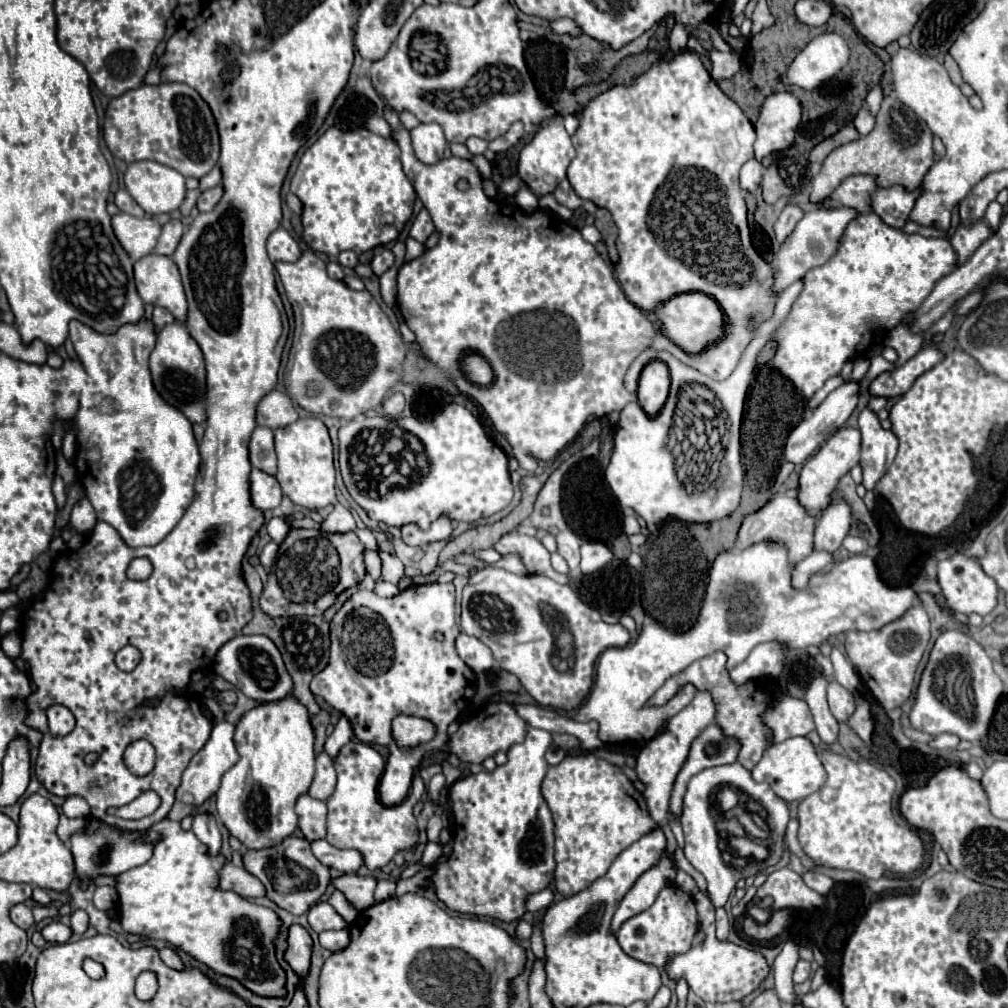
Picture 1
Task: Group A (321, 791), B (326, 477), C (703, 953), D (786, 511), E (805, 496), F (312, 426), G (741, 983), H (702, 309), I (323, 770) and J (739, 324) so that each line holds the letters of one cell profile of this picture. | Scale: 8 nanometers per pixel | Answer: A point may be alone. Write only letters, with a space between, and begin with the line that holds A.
A I
B F
C G
D
E
H
J

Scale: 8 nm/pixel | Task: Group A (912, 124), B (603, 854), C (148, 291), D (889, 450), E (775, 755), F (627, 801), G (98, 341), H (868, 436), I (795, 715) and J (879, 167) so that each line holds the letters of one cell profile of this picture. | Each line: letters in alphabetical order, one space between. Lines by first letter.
A J
B F
C
D H
E
G
I

